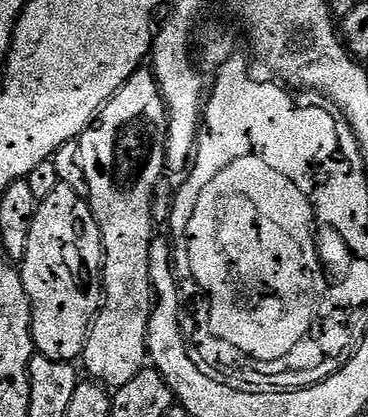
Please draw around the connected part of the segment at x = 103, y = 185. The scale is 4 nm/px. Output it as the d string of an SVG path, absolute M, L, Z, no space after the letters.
M141 68L136 70L134 76L130 76L130 80L126 80L126 84L122 84L122 88L118 88L116 95L100 109L96 119L88 127L88 131L81 134L78 141L82 148L82 165L86 167L86 184L88 185L86 197L92 207L92 215L96 217L96 223L100 226L100 235L104 237L104 305L100 308L100 317L92 323L92 330L88 333L82 363L84 362L85 368L92 373L89 375L95 381L108 388L119 388L130 384L130 380L134 380L134 376L138 376L138 372L145 369L146 363L149 361L148 329L150 328L150 316L154 305L154 291L150 280L150 248L154 237L152 222L154 223L154 203L158 187L162 182L160 177L166 174L168 160L168 109L164 103L164 97L160 94L160 86L156 82L156 77L153 76L151 69Z

